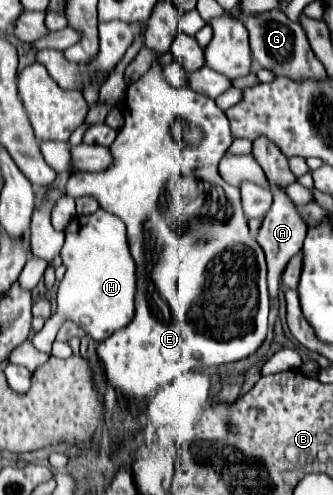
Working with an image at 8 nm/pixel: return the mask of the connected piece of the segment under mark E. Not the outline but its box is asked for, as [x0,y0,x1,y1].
[66,64,268,402]

